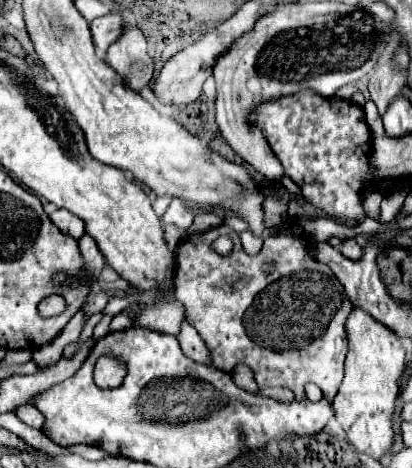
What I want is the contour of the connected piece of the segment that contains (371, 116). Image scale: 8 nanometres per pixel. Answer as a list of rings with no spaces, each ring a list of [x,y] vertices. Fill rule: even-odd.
[[[371,100],[367,101],[363,107],[366,123],[375,132],[375,135],[385,134],[383,122],[378,115],[377,107]]]

